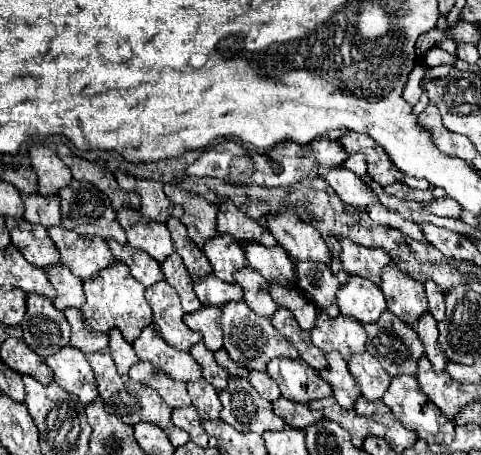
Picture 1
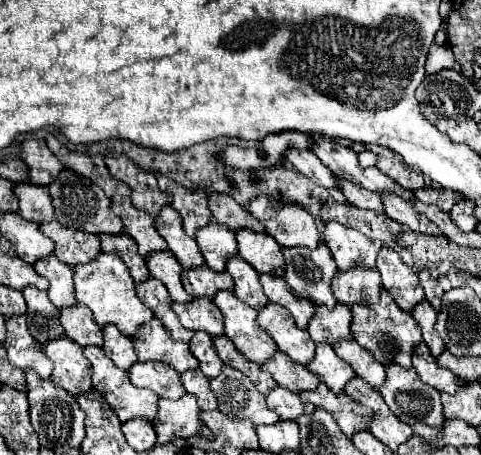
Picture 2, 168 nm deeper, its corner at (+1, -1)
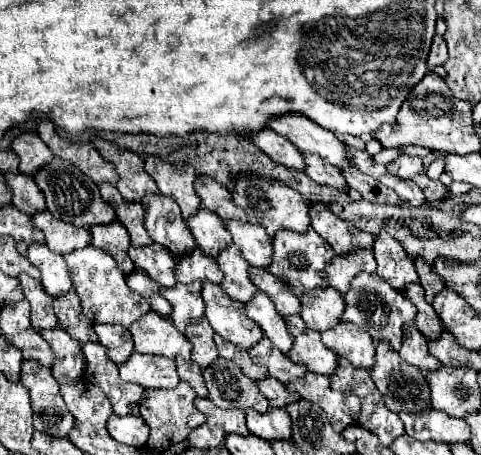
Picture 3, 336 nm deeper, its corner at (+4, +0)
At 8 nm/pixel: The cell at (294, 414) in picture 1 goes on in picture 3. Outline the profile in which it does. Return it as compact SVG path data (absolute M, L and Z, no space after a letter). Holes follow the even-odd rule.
M270 376L264 378L262 382L258 382L258 388L268 398L268 402L270 402L272 408L284 408L290 402L296 402L298 400L298 394L288 392L282 382L278 382L276 378L270 378Z

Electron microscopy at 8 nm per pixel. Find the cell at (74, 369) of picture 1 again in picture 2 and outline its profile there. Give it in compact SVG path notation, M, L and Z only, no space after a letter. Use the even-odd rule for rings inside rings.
M63 335L59 339L51 339L43 351L55 365L51 379L69 395L79 395L91 389L91 367L77 343Z

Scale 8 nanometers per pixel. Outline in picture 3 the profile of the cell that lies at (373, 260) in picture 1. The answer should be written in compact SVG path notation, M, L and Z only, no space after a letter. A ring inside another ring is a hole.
M314 204L310 206L312 228L332 246L336 256L348 256L358 250L370 250L376 236L358 230L356 226L334 216L326 206Z

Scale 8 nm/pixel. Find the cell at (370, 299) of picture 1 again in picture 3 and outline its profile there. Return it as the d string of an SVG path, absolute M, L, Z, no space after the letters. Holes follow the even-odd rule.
M358 250L358 254L350 258L334 258L326 266L328 284L336 288L340 294L346 294L350 290L350 278L354 278L358 272L374 272L376 262L372 256L372 250Z

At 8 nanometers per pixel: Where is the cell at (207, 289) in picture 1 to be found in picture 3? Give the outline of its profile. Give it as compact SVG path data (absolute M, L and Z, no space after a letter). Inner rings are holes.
M198 248L186 254L186 258L178 260L174 274L176 274L176 280L182 284L190 284L194 280L200 280L200 282L210 280L214 284L220 284L224 280L224 274L218 268L218 262L204 256Z

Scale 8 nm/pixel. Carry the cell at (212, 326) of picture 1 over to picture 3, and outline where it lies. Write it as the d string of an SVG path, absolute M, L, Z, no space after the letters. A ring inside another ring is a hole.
M176 284L174 288L166 290L160 288L160 294L172 304L172 322L174 326L184 332L190 322L196 322L204 316L204 300L202 300L202 284Z

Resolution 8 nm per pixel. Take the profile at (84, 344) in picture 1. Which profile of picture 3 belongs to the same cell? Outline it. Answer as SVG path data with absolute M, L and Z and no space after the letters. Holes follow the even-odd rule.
M70 290L70 294L64 294L62 298L54 298L54 312L58 316L60 328L64 328L76 342L80 344L88 340L98 342L98 336L90 320L86 320L82 314L82 308L74 290Z

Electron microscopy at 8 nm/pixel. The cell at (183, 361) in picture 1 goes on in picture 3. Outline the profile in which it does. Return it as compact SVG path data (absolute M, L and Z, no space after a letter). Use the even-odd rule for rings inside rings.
M150 310L130 326L130 332L138 354L160 354L168 358L182 356L190 360L192 346L188 338L174 328L170 318L166 320Z

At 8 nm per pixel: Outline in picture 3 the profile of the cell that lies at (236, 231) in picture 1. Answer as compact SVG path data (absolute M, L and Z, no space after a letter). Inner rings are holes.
M198 176L194 186L196 186L196 192L202 200L202 208L218 214L224 222L228 222L228 220L248 222L246 212L234 206L234 200L232 200L232 194L228 188L224 188L222 184L218 184L206 176Z

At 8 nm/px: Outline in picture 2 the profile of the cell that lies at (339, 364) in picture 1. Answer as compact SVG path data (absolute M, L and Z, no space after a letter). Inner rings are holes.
M317 343L317 353L311 363L307 363L307 369L319 375L319 379L325 381L327 387L335 393L343 393L345 383L355 377L349 363L339 359L329 343Z

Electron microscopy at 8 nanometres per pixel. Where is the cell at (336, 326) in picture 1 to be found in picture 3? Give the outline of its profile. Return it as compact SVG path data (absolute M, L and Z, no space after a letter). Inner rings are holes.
M330 286L326 290L310 290L310 294L304 294L300 302L302 302L300 316L304 324L316 332L334 328L346 310L342 294L338 294L338 290Z

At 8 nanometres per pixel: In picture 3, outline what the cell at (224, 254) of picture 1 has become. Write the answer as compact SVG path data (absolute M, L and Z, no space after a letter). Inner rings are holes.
M200 208L198 214L188 218L186 224L196 238L198 248L210 258L216 258L226 246L232 244L232 236L226 230L224 220L218 218L218 214L210 214L210 210Z

